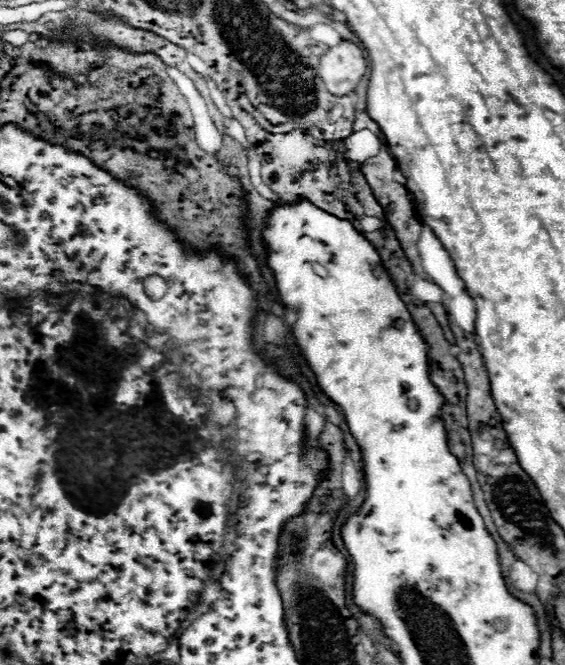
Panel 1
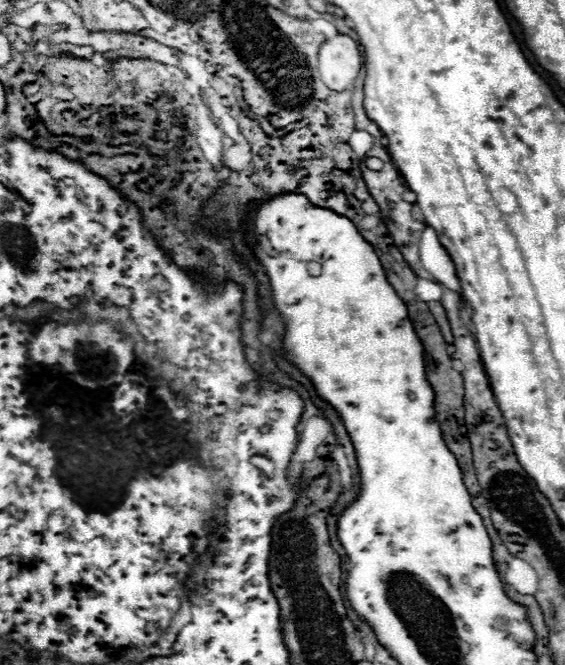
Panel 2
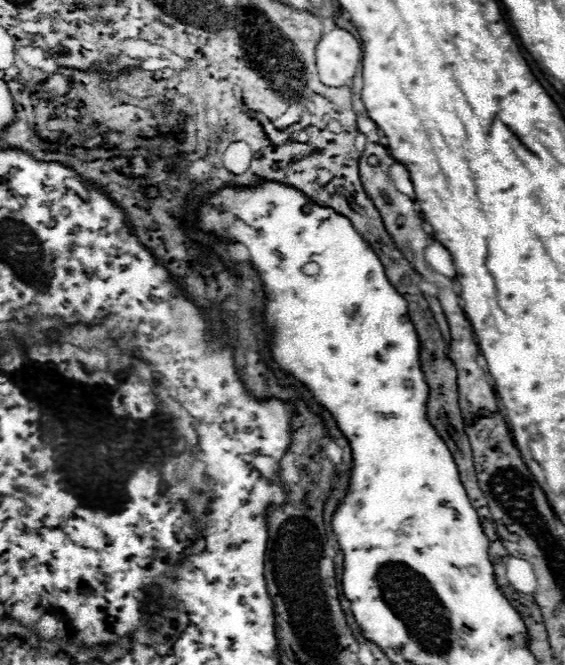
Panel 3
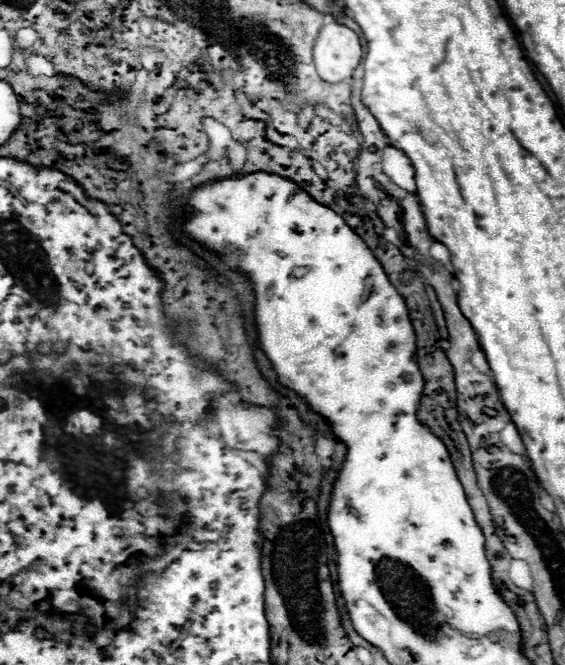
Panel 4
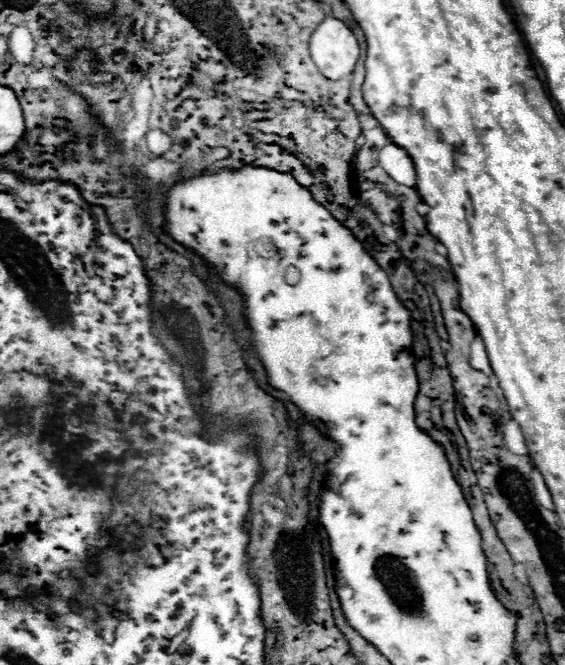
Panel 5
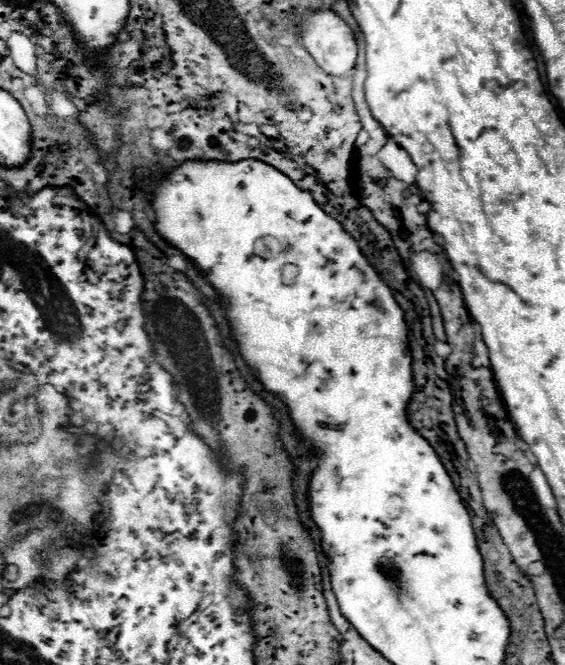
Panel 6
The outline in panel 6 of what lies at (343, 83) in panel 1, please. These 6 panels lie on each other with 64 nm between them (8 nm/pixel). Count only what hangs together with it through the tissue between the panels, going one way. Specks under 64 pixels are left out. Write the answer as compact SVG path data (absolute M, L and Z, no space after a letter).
M322 10L322 12L312 12L304 16L302 20L302 46L308 50L308 54L316 60L316 64L332 76L344 76L348 74L358 56L358 44L354 38L354 32L350 26L332 10Z

